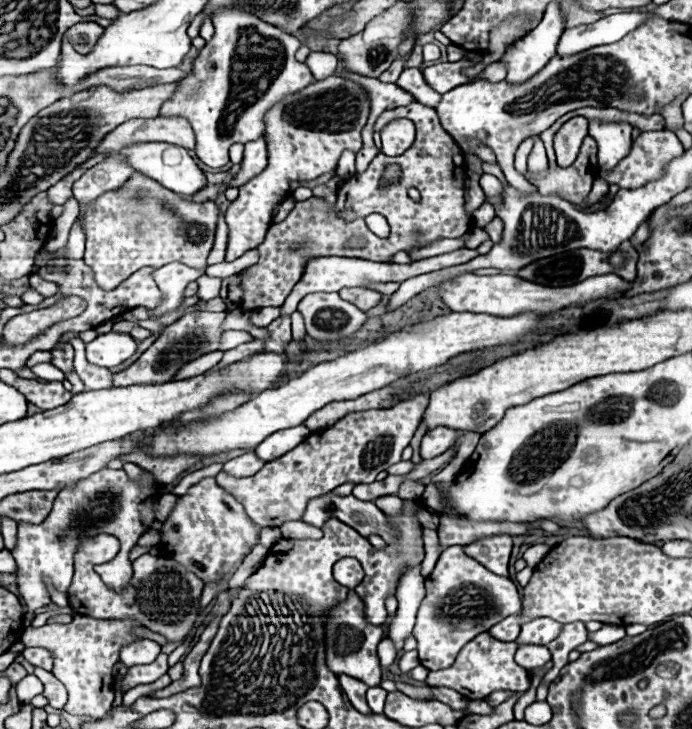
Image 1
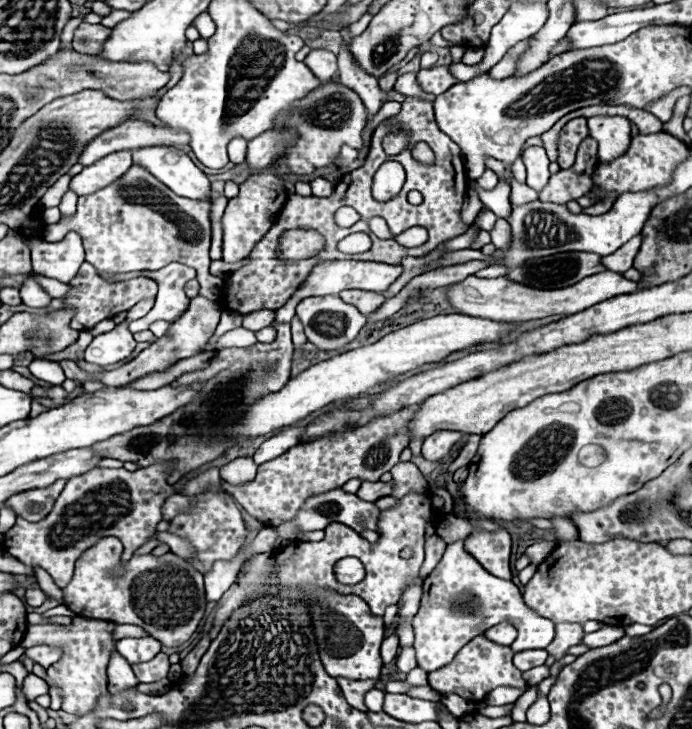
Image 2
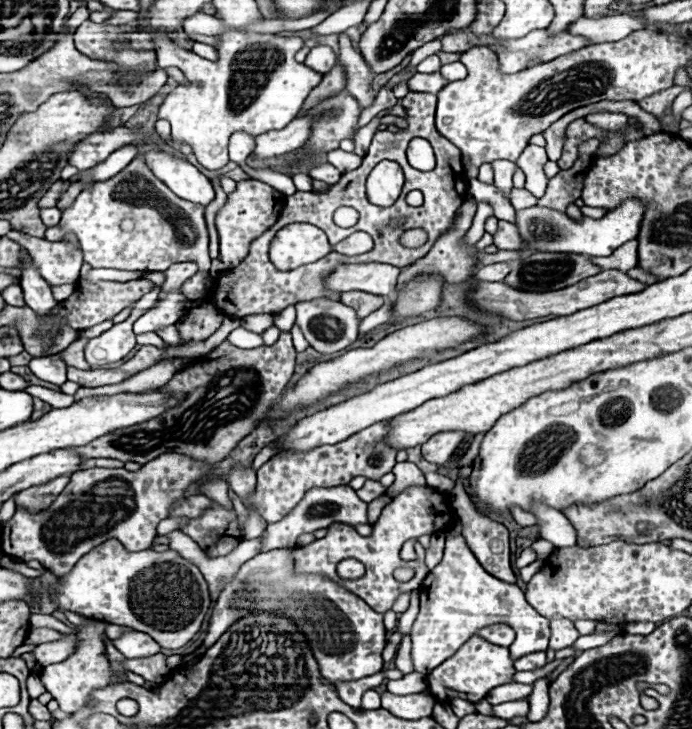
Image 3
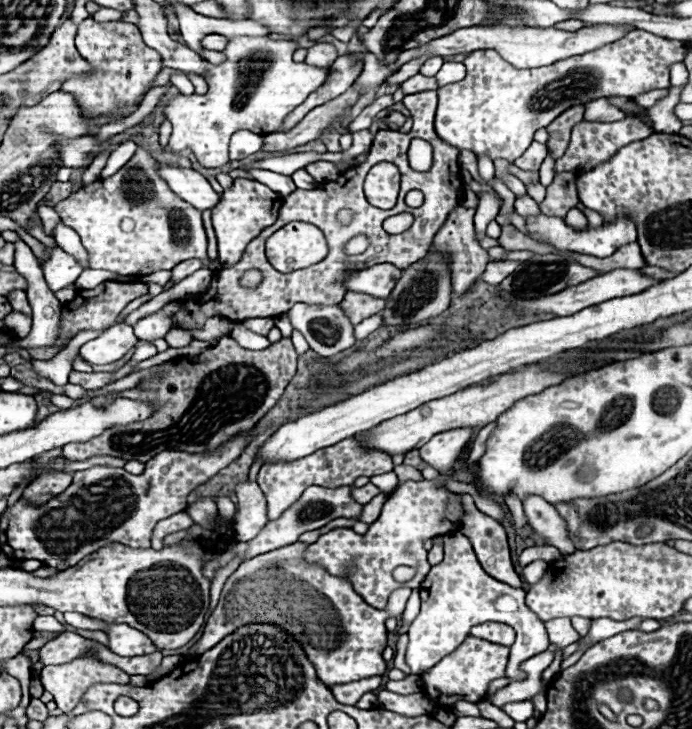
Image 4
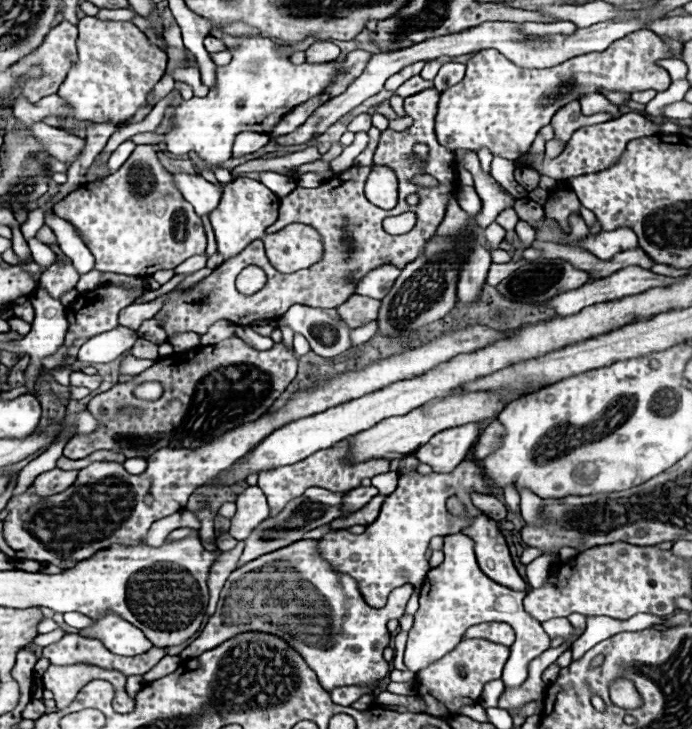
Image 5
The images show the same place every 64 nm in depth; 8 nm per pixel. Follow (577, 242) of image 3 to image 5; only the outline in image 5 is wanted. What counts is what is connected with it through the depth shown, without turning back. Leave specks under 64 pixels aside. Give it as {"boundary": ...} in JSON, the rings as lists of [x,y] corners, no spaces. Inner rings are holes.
{"boundary":[[[618,228],[612,232],[600,232],[598,236],[590,234],[586,240],[578,242],[578,246],[586,248],[600,260],[612,260],[618,252],[636,248],[638,240],[630,228]]]}

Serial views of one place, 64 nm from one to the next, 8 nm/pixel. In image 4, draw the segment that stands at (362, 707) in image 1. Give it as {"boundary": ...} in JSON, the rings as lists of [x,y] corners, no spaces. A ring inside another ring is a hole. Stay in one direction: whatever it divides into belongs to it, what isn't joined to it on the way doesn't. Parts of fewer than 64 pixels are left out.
{"boundary":[[[380,676],[378,678],[366,678],[356,682],[356,684],[338,684],[336,688],[332,688],[332,694],[340,704],[354,706],[366,692],[374,692],[381,684],[382,678]]]}

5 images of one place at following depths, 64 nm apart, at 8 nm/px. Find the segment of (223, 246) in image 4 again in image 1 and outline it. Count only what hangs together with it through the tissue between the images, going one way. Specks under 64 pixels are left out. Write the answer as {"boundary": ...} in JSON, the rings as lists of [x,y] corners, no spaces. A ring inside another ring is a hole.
{"boundary":[[[330,76],[330,78],[318,80],[304,90],[300,90],[296,94],[290,94],[288,98],[278,102],[266,114],[264,136],[268,140],[268,168],[241,186],[238,198],[232,200],[228,210],[226,210],[226,224],[228,224],[226,260],[240,258],[244,252],[256,248],[264,240],[264,236],[266,236],[266,232],[272,224],[272,212],[274,212],[276,204],[280,204],[288,196],[288,184],[292,180],[304,182],[304,180],[314,180],[314,178],[318,178],[326,172],[334,172],[336,164],[338,164],[338,158],[344,150],[358,152],[362,148],[360,132],[366,126],[368,114],[370,114],[370,104],[368,104],[368,98],[366,98],[364,90],[358,84],[354,84],[350,80],[344,80],[340,76]]]}

